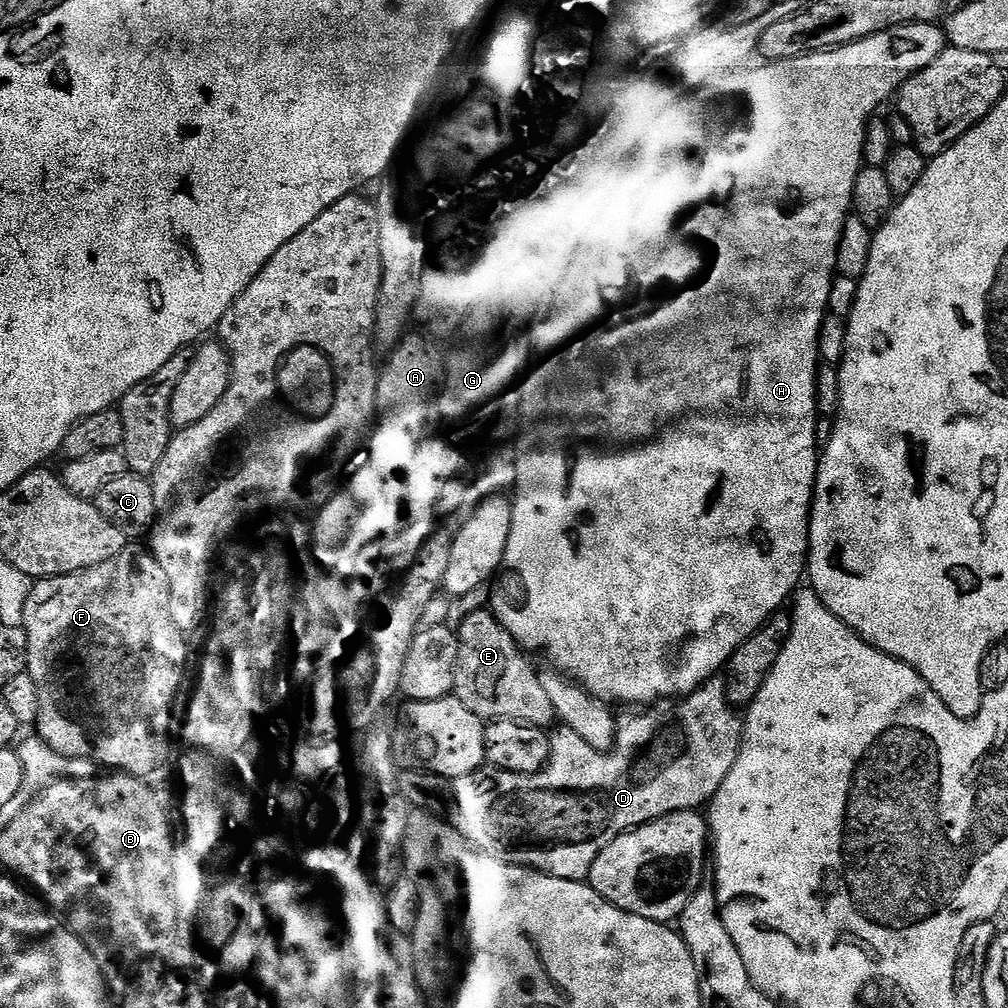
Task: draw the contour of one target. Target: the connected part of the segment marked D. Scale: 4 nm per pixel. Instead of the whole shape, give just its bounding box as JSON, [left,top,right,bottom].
[454,682,744,882]

